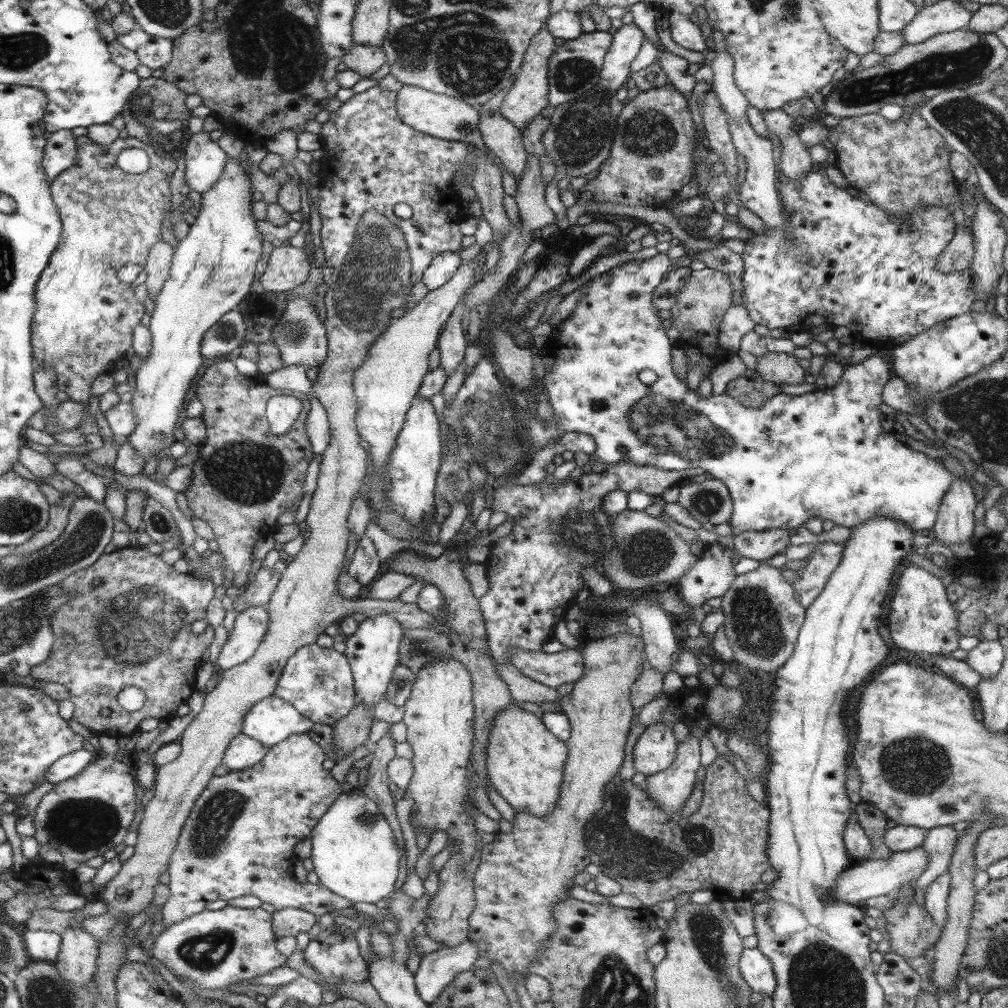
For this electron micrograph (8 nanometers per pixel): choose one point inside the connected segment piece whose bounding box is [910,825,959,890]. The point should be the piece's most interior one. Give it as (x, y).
(939, 842)

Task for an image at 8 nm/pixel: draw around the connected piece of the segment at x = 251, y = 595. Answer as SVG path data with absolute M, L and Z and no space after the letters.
M265 567L257 569L253 582L249 583L241 594L232 598L232 608L236 610L235 614L253 606L265 607L271 595L274 594L278 582L280 582L280 574L273 569Z

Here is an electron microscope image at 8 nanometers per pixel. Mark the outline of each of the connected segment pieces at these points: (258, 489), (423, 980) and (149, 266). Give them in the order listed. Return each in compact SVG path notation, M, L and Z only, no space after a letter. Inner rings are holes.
M229 360L212 363L203 370L196 387L196 399L203 406L200 419L205 425L206 435L199 445L198 457L191 468L191 483L183 494L186 496L191 514L206 522L214 534L218 553L222 557L222 566L224 566L228 577L228 585L241 589L241 586L247 584L247 576L249 576L249 568L251 568L251 560L253 560L251 558L253 546L245 546L245 544L253 544L269 528L273 528L275 518L281 512L297 510L299 500L303 496L308 464L314 457L306 425L310 401L306 395L296 390L277 389L263 383L259 386L257 382L253 382L253 379L243 378L243 375L235 372L235 366ZM279 394L294 396L301 401L302 409L298 414L297 422L293 423L285 434L273 435L268 430L264 410L268 398Z
M463 941L459 946L445 947L423 955L414 975L417 994L429 1004L455 973L469 970L479 958L479 948L473 941Z
M163 242L156 243L149 250L149 257L144 267L147 270L145 288L146 294L154 301L168 280L168 273L172 267L173 250L169 244Z

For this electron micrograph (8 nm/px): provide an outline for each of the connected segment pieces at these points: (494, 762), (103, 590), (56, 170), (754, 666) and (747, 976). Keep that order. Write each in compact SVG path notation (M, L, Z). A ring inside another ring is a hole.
M511 704L493 719L486 748L486 774L493 788L517 813L545 817L555 811L568 748L533 714Z
M127 546L101 555L91 567L74 572L61 582L64 591L70 594L70 600L52 616L56 636L54 647L43 664L33 667L32 678L64 685L75 707L74 720L96 735L126 738L137 732L137 725L146 718L171 721L176 718L175 710L181 704L185 705L187 698L195 692L197 664L203 662L201 654L213 640L211 625L207 625L201 634L191 631L191 623L205 616L205 608L213 598L211 581L194 573L175 572L173 565L167 565L159 555L150 554L141 546ZM129 686L139 688L145 695L143 706L135 712L124 710L118 700Z
M60 130L48 138L44 167L48 179L55 180L77 162L78 142L71 130Z
M760 562L760 565L747 573L737 575L732 583L732 586L729 587L729 590L725 592L725 594L721 597L721 611L724 616L723 630L725 633L725 638L727 639L728 645L731 647L732 659L735 662L735 665L738 669L743 669L749 672L753 672L756 674L756 671L761 671L765 673L774 673L780 666L785 664L785 661L789 658L789 655L793 652L796 636L798 630L800 629L801 623L804 619L804 608L793 599L793 589L789 582L785 581L783 577L781 577L781 569L770 567L765 562Z
M745 948L739 963L741 976L751 992L772 996L776 988L775 970L772 962L755 948Z

